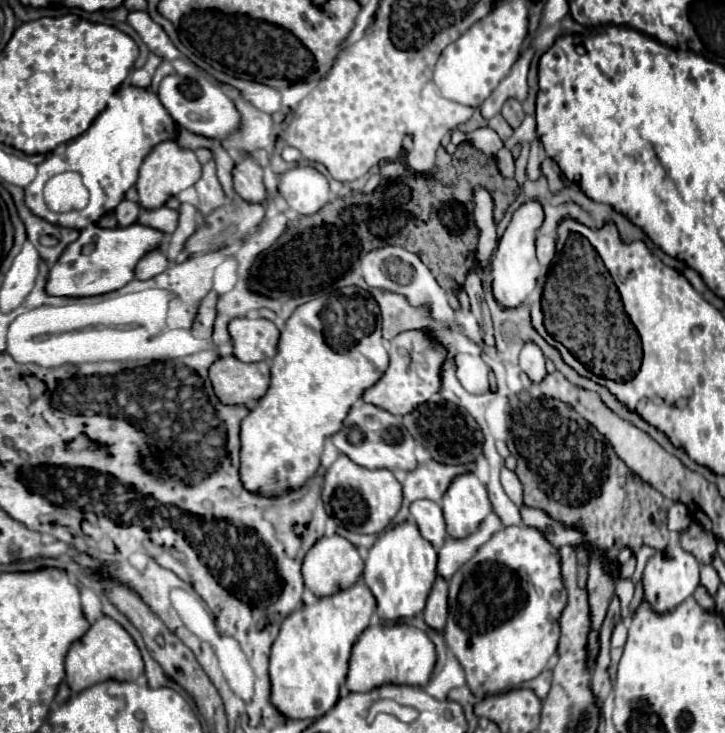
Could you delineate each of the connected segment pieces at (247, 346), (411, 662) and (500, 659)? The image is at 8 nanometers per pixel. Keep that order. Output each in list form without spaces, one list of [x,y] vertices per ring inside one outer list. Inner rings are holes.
[[[240,317],[232,319],[228,329],[234,341],[234,355],[240,361],[268,361],[276,355],[280,331],[272,321]]]
[[[404,622],[392,625],[378,624],[368,627],[352,647],[350,671],[346,677],[346,687],[350,691],[372,691],[384,683],[424,687],[434,671],[436,649],[430,637]]]
[[[502,527],[448,583],[448,623],[442,635],[464,667],[466,685],[476,699],[521,688],[524,681],[546,669],[558,649],[558,621],[568,593],[562,581],[560,553],[536,527]]]

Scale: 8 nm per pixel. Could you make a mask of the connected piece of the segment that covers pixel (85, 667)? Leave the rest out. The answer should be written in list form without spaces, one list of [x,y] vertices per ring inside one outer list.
[[[100,617],[90,629],[72,643],[66,655],[66,683],[72,691],[82,691],[92,687],[92,683],[102,683],[104,679],[116,681],[134,681],[144,673],[142,655],[134,639],[110,617]]]

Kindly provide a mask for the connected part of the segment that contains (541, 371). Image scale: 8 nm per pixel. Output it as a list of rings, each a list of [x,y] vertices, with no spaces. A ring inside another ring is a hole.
[[[524,343],[518,361],[520,361],[520,367],[526,371],[526,375],[532,381],[542,381],[544,379],[544,375],[546,375],[544,353],[540,351],[540,347],[536,347],[536,343]]]

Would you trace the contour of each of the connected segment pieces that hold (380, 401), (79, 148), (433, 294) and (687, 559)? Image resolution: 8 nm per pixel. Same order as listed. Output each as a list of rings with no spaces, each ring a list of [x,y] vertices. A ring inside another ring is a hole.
[[[422,329],[398,333],[388,345],[390,367],[386,369],[382,379],[364,393],[364,401],[382,407],[394,415],[408,415],[440,391],[440,371],[446,359],[446,349],[434,343]]]
[[[124,85],[122,91],[112,101],[112,105],[108,105],[94,119],[90,129],[66,145],[64,155],[50,155],[38,165],[36,179],[24,189],[26,205],[30,207],[30,211],[34,215],[38,215],[50,223],[56,223],[62,227],[72,227],[72,229],[84,229],[84,227],[96,223],[102,215],[112,213],[116,209],[116,205],[124,199],[124,193],[136,183],[138,169],[140,169],[144,157],[150,153],[150,149],[158,143],[162,143],[166,139],[174,139],[174,137],[176,137],[176,123],[164,109],[164,105],[160,103],[158,95],[148,89]],[[64,171],[76,171],[84,177],[86,187],[90,191],[90,201],[80,211],[74,209],[74,211],[66,211],[66,213],[54,213],[46,207],[42,189],[50,177],[54,177],[56,173],[64,173]]]
[[[394,245],[374,249],[362,259],[362,275],[370,287],[380,287],[380,289],[388,289],[394,293],[402,293],[404,297],[408,297],[408,301],[412,305],[430,303],[434,319],[450,321],[450,323],[454,321],[454,311],[446,303],[446,297],[444,297],[440,285],[436,283],[430,269],[420,261],[420,257],[416,253],[410,253],[404,247],[394,247]]]
[[[672,539],[666,545],[666,549],[658,551],[648,561],[644,577],[642,577],[642,585],[644,585],[644,597],[652,605],[654,611],[660,611],[660,613],[672,611],[686,597],[690,597],[696,591],[696,587],[700,585],[700,563],[696,561],[696,557],[692,553],[684,551],[676,539]]]

